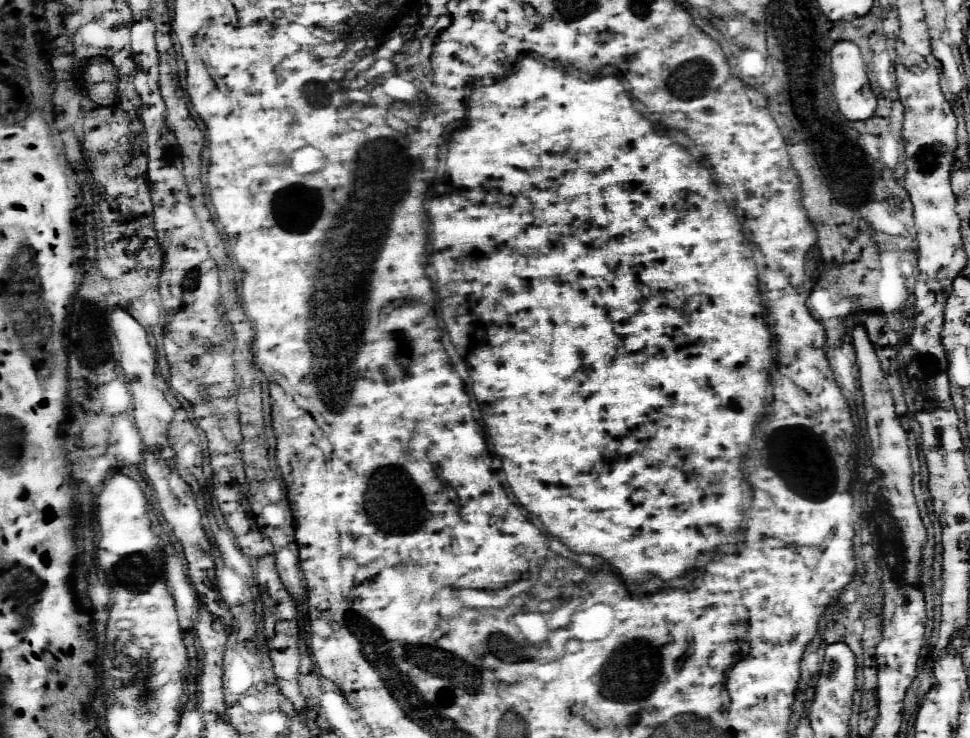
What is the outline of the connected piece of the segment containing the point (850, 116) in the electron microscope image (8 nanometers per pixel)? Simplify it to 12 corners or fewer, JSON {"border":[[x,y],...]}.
{"border":[[831,48],[833,96],[847,120],[877,108],[861,50]]}

